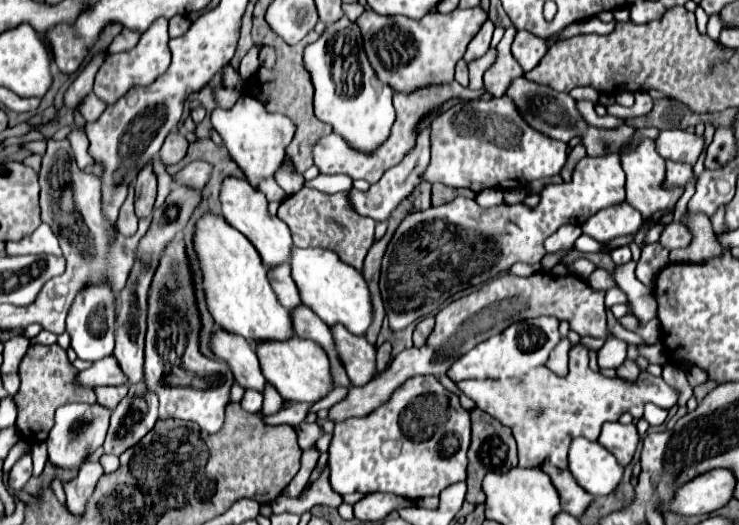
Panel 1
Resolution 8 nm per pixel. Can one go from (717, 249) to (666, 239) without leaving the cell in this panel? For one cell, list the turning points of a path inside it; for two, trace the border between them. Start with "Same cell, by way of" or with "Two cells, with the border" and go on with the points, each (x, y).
Two cells, with the border (670, 250), (683, 249), (689, 247), (690, 243), (692, 243), (693, 233), (690, 231), (690, 229), (688, 229), (688, 227), (685, 227), (680, 222)

